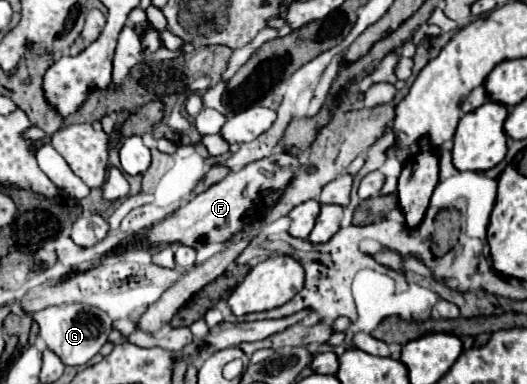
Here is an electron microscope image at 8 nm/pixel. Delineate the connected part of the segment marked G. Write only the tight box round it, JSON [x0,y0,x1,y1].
[32,303,112,365]

